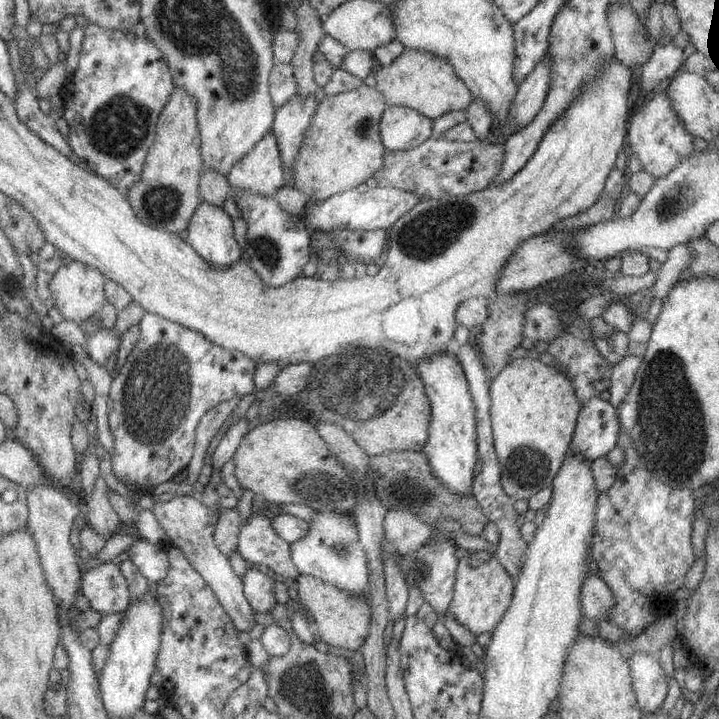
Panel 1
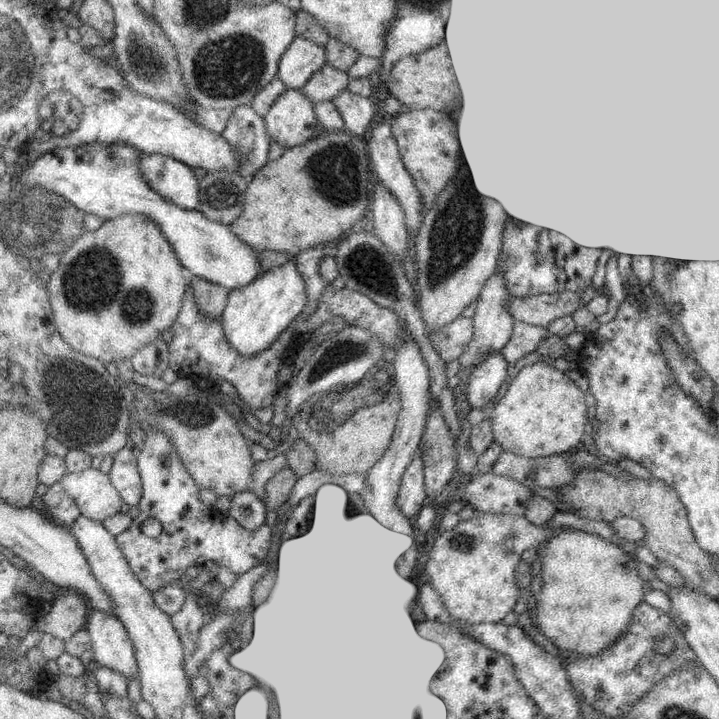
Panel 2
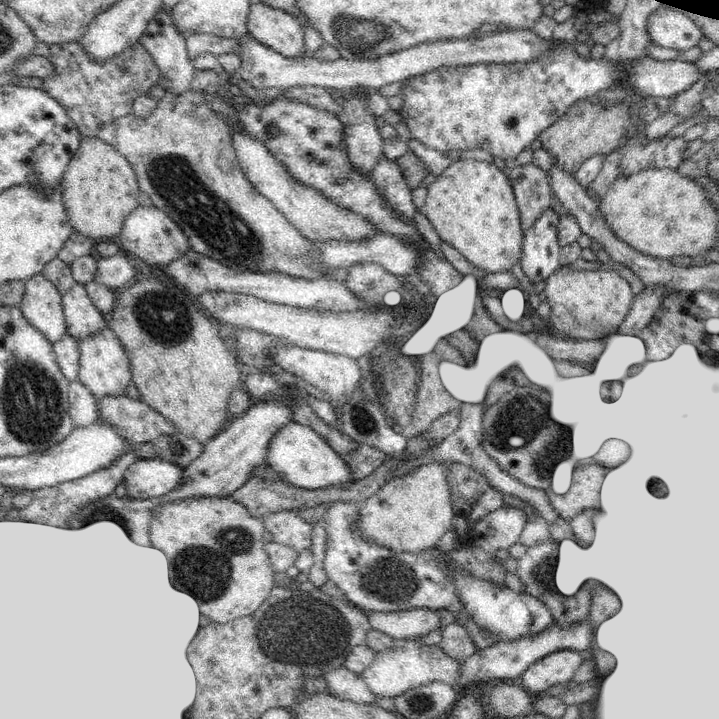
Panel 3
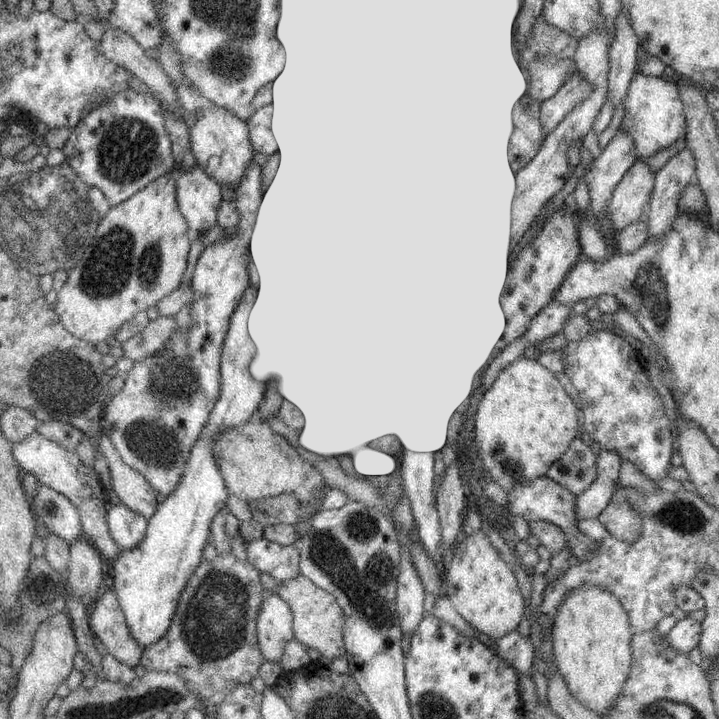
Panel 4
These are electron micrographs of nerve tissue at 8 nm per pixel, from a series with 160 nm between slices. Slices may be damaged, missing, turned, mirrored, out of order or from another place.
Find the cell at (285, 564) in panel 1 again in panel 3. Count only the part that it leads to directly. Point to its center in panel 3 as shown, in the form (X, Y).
(376, 576)

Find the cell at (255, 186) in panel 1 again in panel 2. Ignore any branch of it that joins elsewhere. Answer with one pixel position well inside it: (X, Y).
(294, 121)

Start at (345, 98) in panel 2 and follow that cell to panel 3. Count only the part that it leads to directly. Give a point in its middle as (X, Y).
(112, 272)

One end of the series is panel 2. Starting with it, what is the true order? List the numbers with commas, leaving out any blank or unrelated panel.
2, 3, 4, 1

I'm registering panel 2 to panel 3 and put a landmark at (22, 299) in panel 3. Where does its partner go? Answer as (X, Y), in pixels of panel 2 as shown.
(307, 34)

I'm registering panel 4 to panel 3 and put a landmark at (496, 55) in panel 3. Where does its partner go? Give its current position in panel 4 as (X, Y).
(679, 409)

